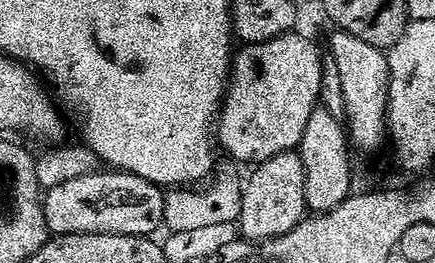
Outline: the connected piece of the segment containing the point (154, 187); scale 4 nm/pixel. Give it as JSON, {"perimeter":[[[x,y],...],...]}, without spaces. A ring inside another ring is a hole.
{"perimeter":[[[104,170],[108,172],[92,172],[70,178],[61,184],[43,193],[42,203],[44,217],[49,233],[65,236],[89,232],[90,234],[126,234],[127,236],[153,235],[152,231],[158,229],[164,222],[164,193],[165,189],[159,184],[151,184],[146,178],[138,178],[129,172],[119,170]]]}

